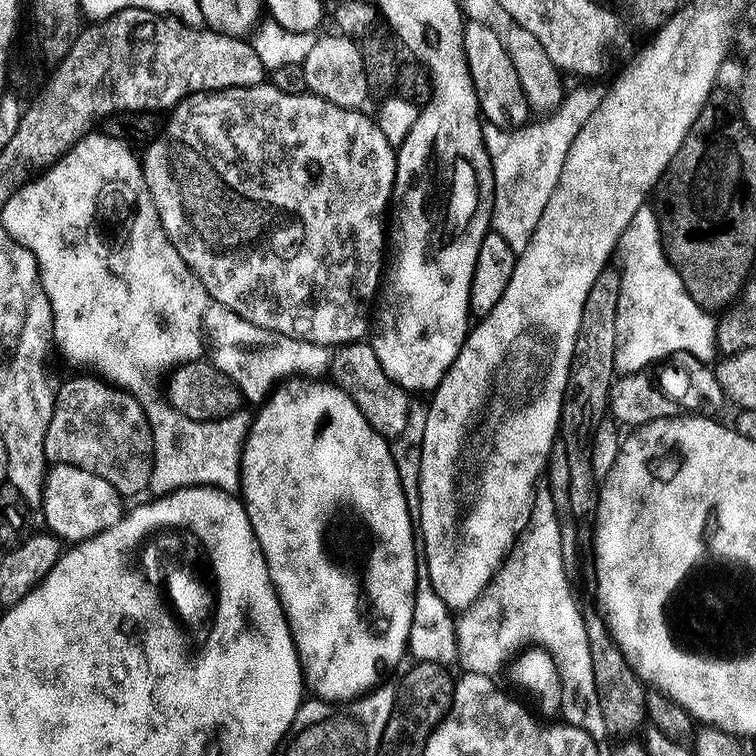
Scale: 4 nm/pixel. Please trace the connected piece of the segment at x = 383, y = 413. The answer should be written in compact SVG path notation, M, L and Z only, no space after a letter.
M369 343L347 345L339 349L333 356L331 379L335 385L348 393L348 396L358 406L360 413L369 422L377 434L389 442L395 442L402 437L410 420L409 395L393 383L385 374L374 350Z

